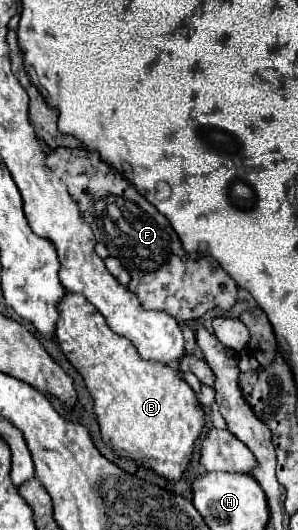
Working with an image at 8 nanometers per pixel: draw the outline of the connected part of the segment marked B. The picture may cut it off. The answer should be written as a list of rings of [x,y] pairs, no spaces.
[[[66,294],[60,302],[60,322],[56,324],[56,340],[60,350],[72,362],[72,366],[80,372],[86,382],[86,388],[94,400],[94,412],[100,424],[102,440],[126,460],[134,460],[138,466],[152,470],[154,474],[178,482],[184,470],[190,464],[196,440],[202,436],[202,428],[206,424],[204,410],[192,392],[192,388],[180,378],[180,374],[162,364],[150,364],[142,360],[128,338],[112,332],[104,320],[104,316],[82,296],[82,294]]]

